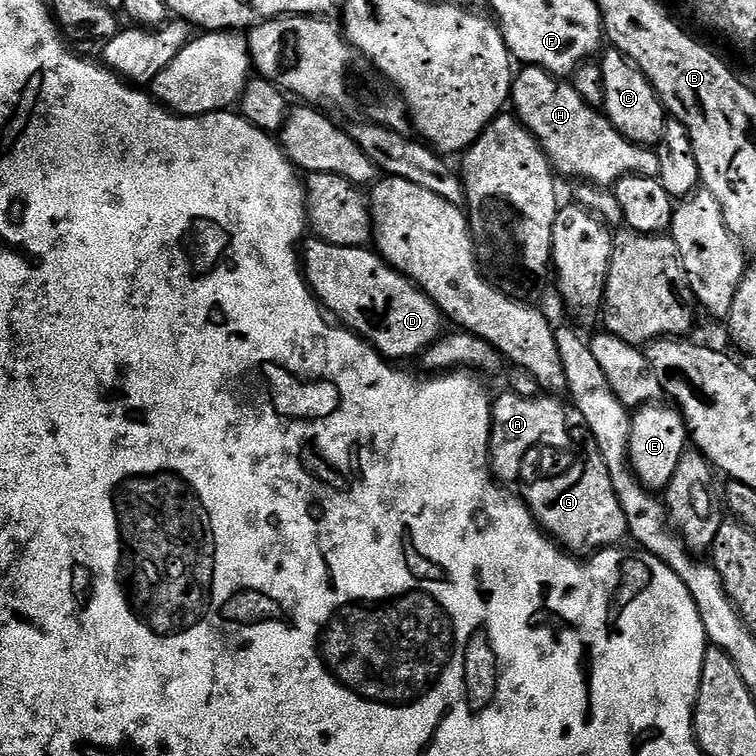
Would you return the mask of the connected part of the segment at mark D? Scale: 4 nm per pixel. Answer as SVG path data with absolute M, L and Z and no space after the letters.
M315 238L309 239L307 244L302 252L302 271L312 295L320 301L325 313L331 314L348 331L356 333L361 340L367 340L385 360L400 362L396 360L408 360L416 355L419 357L441 339L446 320L440 307L401 272L396 272L386 261L381 260L371 247L334 246Z

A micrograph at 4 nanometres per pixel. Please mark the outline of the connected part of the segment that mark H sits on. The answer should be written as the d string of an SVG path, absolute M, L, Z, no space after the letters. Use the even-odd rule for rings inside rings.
M524 66L515 73L510 104L511 107L516 107L516 119L530 130L532 137L540 143L540 149L548 155L548 163L561 177L577 176L575 179L580 182L615 186L624 176L657 178L660 175L658 158L653 149L643 148L641 144L630 142L625 136L618 134L618 130L608 121L603 111L591 108L580 97L578 90L572 88L571 83L553 76L544 68Z

